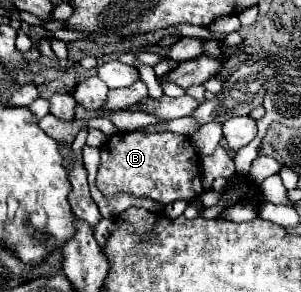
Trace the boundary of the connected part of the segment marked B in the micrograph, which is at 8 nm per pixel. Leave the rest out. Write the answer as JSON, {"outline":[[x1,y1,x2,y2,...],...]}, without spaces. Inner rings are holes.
{"outline":[[131,131,115,133,101,145,101,161,97,171,97,189,105,195,129,193,135,197,145,197,155,203,169,205,177,199,197,199,203,193,199,177,199,155,191,145,189,137,179,133,159,131]]}

